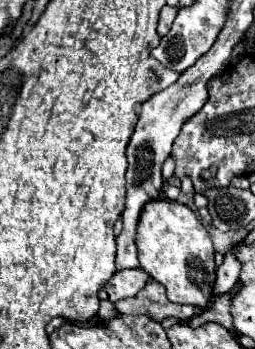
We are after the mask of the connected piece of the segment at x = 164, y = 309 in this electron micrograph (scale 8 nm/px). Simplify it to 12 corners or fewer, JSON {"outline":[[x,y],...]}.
{"outline":[[147,281],[141,293],[113,303],[125,315],[191,319],[193,305],[171,303],[165,287]]}

